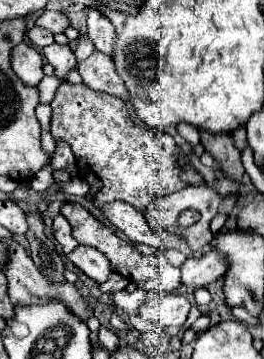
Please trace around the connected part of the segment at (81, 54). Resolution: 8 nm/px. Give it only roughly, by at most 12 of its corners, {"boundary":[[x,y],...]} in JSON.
{"boundary":[[87,35],[81,37],[81,43],[75,51],[77,61],[89,57],[95,51]]}

